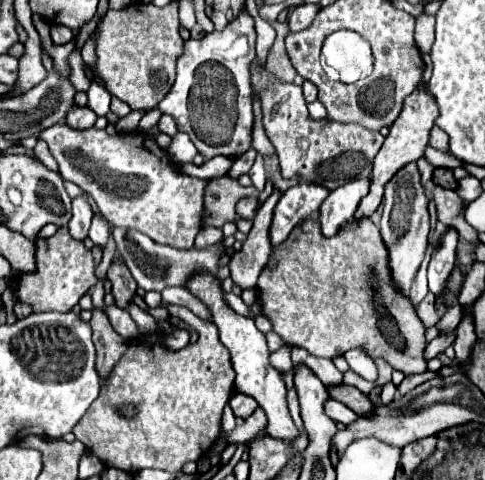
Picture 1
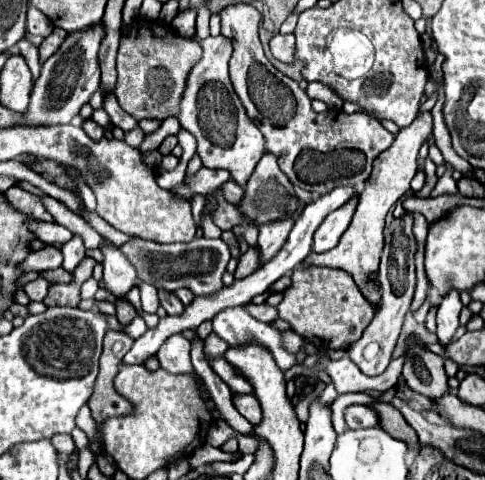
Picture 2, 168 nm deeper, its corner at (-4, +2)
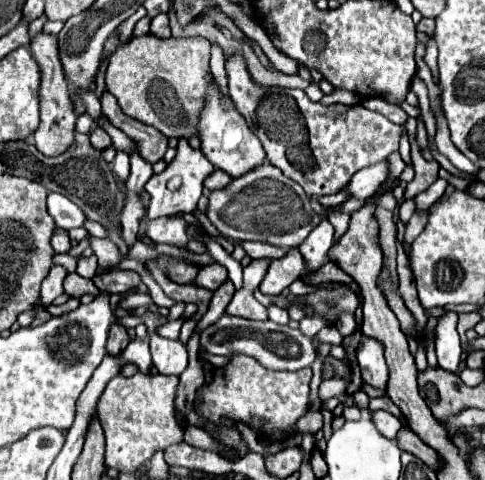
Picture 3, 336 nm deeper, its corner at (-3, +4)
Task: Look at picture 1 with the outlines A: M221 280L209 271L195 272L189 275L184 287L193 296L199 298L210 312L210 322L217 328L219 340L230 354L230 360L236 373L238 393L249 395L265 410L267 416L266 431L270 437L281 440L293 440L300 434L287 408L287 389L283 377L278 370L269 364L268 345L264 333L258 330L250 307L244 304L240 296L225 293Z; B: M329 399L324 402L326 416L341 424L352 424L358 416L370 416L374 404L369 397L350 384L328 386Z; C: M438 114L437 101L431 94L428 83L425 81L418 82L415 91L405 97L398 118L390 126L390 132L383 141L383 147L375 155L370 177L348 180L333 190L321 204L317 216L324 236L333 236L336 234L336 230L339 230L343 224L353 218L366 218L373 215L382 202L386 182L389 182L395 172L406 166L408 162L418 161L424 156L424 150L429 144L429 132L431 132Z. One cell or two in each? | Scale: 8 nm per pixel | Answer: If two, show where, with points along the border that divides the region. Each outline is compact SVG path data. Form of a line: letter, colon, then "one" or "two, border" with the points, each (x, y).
A: two, border (225, 293), (224, 299), (230, 307), (238, 313), (251, 316)
B: two, border (330, 398), (344, 403), (358, 415)
C: two, border (370, 177), (368, 192), (356, 207), (354, 217)

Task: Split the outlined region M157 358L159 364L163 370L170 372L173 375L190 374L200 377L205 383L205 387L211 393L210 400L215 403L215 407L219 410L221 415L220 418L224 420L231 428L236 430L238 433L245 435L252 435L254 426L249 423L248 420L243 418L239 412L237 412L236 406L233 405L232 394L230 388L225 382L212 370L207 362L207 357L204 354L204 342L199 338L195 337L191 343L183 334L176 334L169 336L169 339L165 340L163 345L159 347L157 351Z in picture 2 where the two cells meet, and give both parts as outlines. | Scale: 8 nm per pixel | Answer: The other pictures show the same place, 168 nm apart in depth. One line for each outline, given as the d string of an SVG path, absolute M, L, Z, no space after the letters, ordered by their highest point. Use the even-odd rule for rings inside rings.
M183 334L169 336L157 351L157 358L163 370L173 375L196 375L191 360L192 343Z
M197 336L192 342L190 356L196 370L195 376L203 380L206 389L211 393L210 400L219 410L220 418L238 433L252 435L254 426L237 412L236 406L233 405L230 388L209 366L204 354L204 342Z

